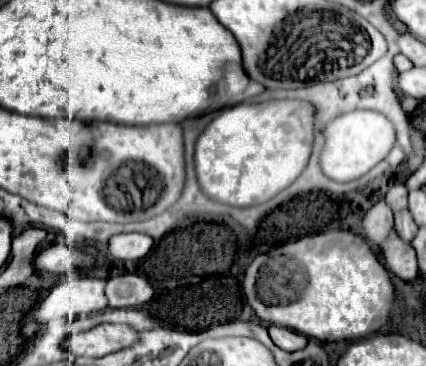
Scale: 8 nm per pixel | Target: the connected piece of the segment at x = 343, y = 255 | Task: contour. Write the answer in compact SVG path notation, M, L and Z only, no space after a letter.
M328 230L260 254L246 268L244 292L256 316L304 336L334 342L358 340L380 330L394 304L394 284L360 234Z

